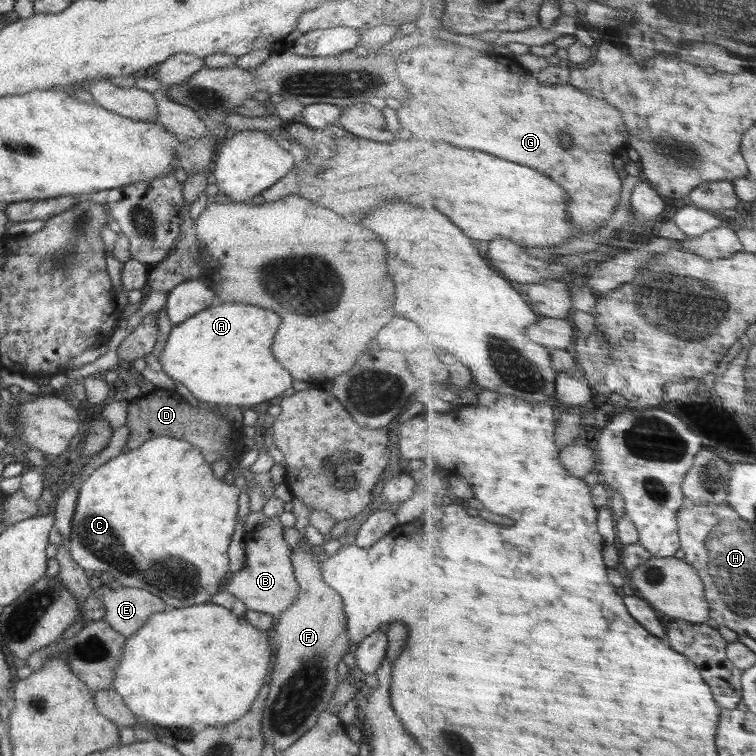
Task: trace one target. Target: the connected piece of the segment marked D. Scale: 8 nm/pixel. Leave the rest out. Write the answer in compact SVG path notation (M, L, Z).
M149 387L149 391L142 393L142 396L134 398L134 400L128 401L129 408L127 414L126 425L130 429L130 434L128 436L126 447L131 451L138 448L144 441L150 440L157 436L171 436L180 440L185 440L192 445L200 449L200 453L206 462L210 465L213 464L215 460L238 460L244 454L244 444L242 444L242 439L245 437L242 433L240 427L234 426L230 420L226 420L223 415L214 416L210 412L198 412L196 408L192 408L190 404L186 404L182 400L182 396L178 396L174 390L164 390L159 387Z

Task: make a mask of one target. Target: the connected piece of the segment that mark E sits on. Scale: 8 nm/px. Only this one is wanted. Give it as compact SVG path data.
M107 586L97 587L106 615L105 622L129 638L142 627L154 612L164 612L168 606L155 594L136 587L114 590Z

